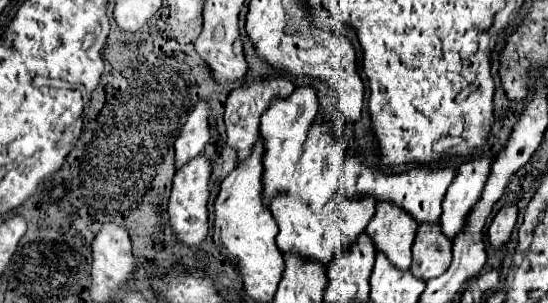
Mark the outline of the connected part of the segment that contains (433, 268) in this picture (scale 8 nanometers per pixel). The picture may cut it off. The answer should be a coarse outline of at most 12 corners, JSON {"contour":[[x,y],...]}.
{"contour":[[419,227],[413,277],[429,281],[451,263],[451,243],[439,227]]}

